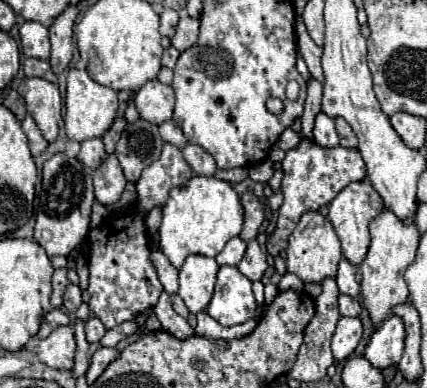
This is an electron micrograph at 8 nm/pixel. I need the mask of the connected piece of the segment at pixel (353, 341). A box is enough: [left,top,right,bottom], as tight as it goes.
[332,318,362,360]

